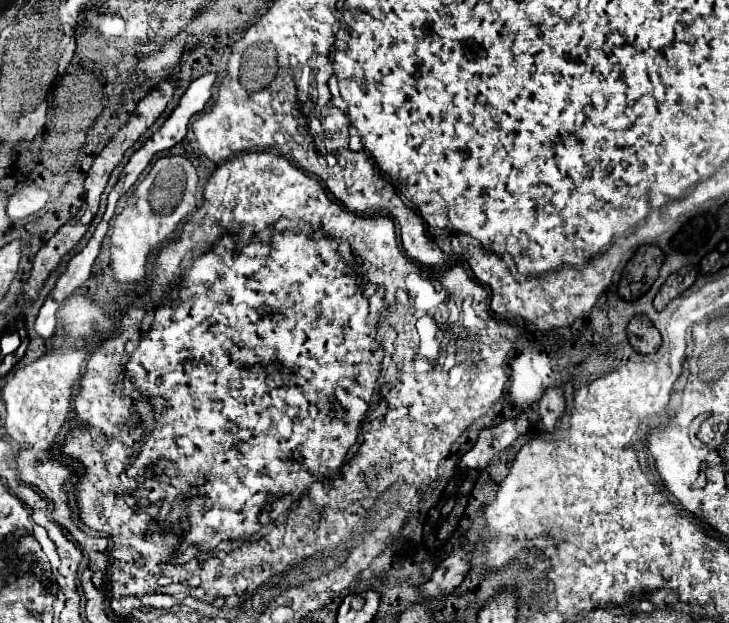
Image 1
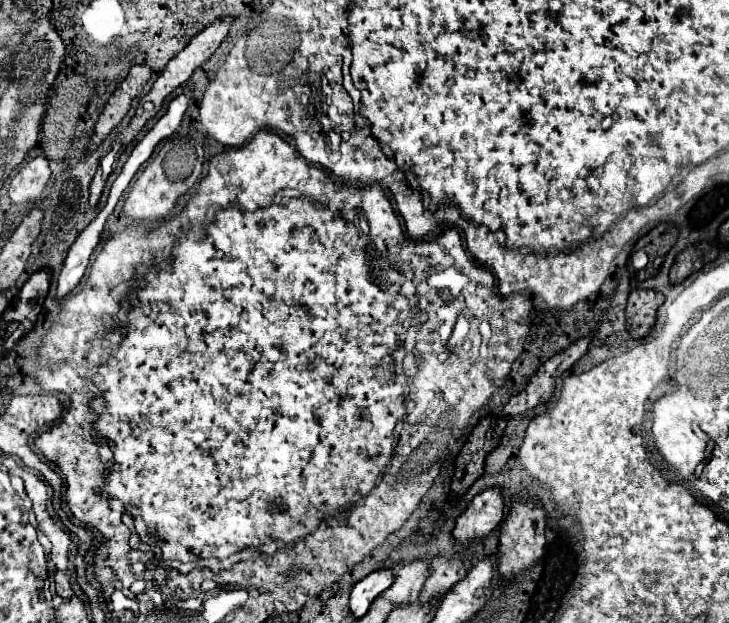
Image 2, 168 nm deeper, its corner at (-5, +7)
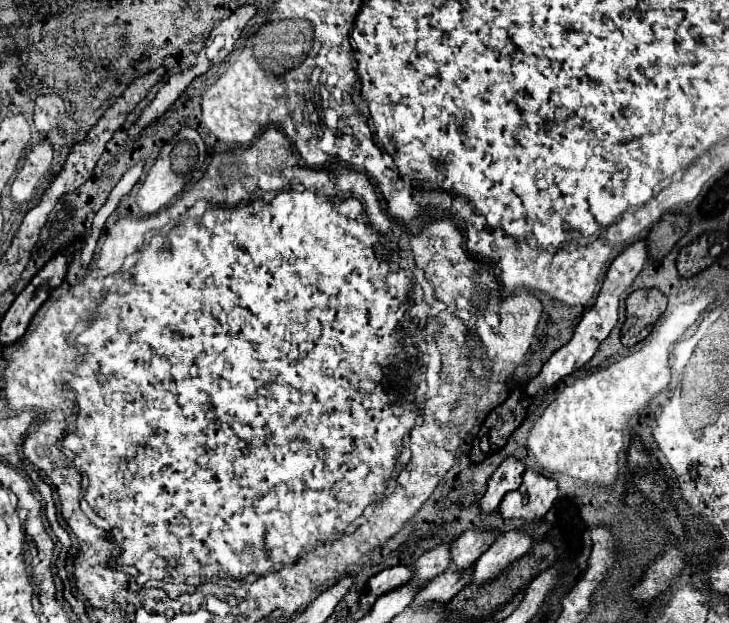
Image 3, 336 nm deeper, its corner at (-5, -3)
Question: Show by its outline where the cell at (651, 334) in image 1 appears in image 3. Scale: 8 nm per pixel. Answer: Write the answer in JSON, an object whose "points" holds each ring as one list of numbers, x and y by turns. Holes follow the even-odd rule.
{"points":[[635,290,627,298,627,318,621,328,621,342,635,346,653,330,657,318,665,312,667,296,659,290]]}

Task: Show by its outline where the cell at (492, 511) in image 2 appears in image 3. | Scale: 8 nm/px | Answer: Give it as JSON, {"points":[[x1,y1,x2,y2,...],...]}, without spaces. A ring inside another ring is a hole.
{"points":[[515,458,503,460,503,464,489,478,489,488,479,502,479,510,483,514,493,514,499,508,499,502,503,500,503,496,509,490,515,490,517,486,521,486,523,472,525,472,525,466,519,460]]}

